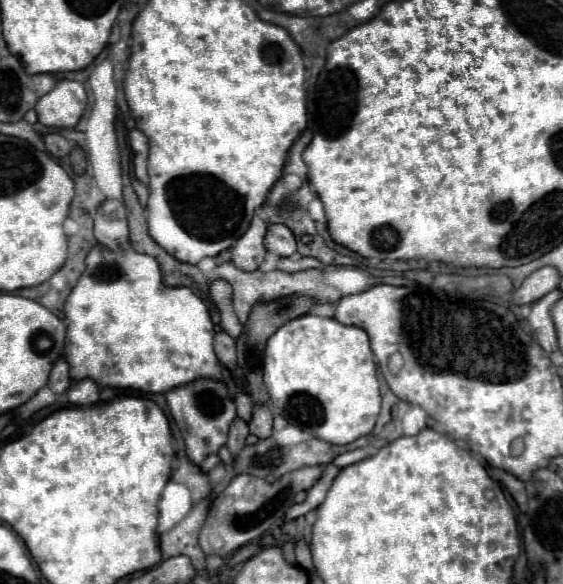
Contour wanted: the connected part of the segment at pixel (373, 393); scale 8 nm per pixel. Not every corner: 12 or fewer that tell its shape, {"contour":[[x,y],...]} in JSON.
{"contour":[[318,304],[269,338],[263,380],[329,444],[373,430],[367,334]]}

